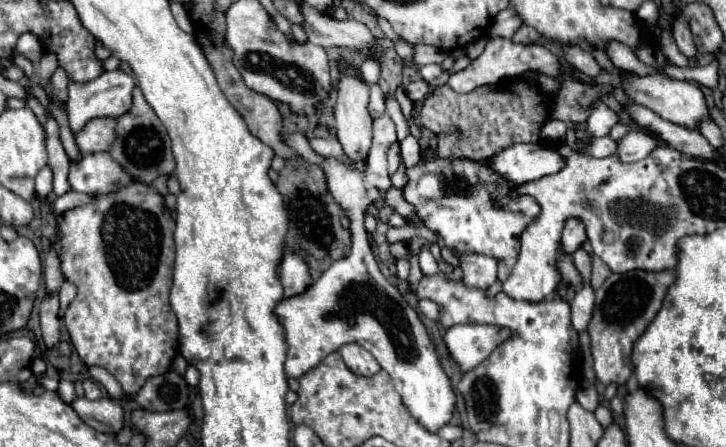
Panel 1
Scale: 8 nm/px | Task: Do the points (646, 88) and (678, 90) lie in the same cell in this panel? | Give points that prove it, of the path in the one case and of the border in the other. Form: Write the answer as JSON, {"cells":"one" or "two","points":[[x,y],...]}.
{"cells":"one","points":[[663,90]]}

